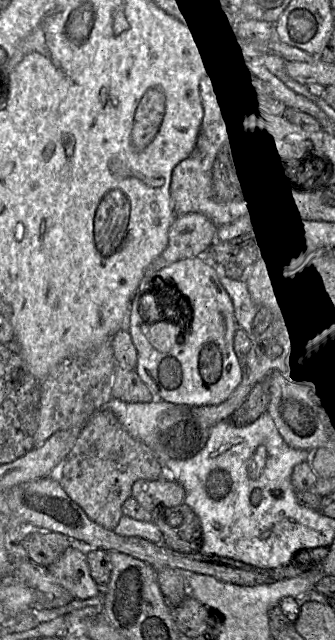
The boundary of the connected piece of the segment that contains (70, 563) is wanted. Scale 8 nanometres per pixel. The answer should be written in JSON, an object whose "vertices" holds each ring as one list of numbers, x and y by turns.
{"vertices":[[68,548,47,569,75,599,86,600,102,591,90,575,82,548]]}

